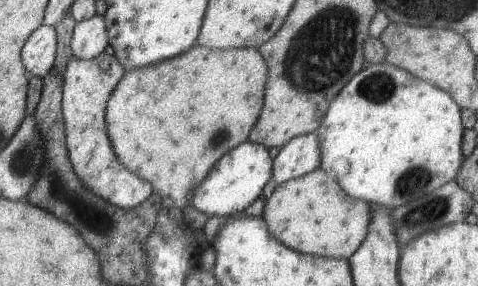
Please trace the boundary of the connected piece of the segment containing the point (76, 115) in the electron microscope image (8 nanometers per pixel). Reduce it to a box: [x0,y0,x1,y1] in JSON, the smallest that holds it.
[61,51,152,210]

